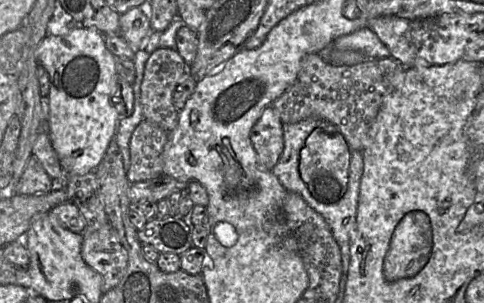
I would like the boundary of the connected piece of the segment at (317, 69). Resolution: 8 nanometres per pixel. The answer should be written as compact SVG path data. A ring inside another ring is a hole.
M308 54L293 84L271 105L283 125L308 118L325 120L337 127L350 149L362 152L384 98L403 83L405 71L392 56L356 65L333 65L323 54Z

